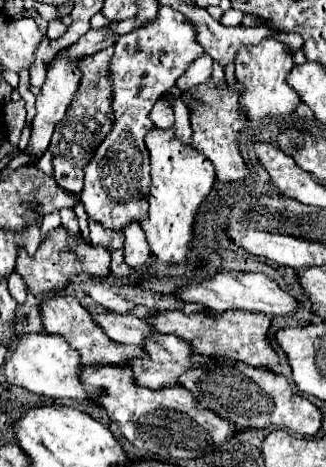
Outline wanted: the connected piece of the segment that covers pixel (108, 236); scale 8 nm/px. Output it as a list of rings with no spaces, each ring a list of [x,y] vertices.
[[[89,220],[89,230],[91,230],[91,240],[95,246],[103,246],[107,250],[123,250],[123,244],[125,244],[123,232],[105,230],[103,226],[99,226],[93,220]]]

